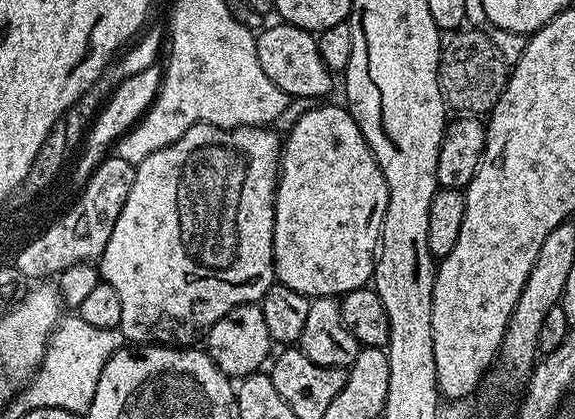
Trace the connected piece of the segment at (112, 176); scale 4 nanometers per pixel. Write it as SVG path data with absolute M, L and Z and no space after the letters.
M116 153L105 158L81 188L82 196L60 215L57 227L39 233L17 252L20 273L27 280L42 281L77 263L101 260L108 237L116 229L116 217L120 217L120 209L124 209L124 201L128 201L128 192L132 190L134 168L135 164L124 161Z

